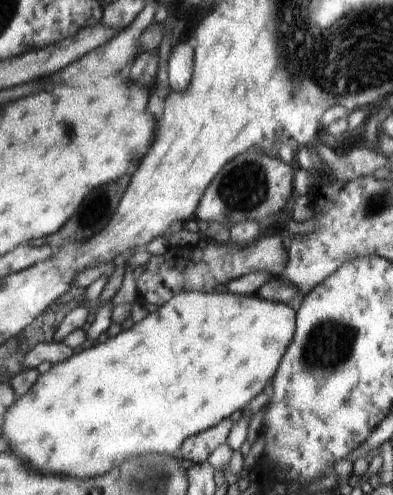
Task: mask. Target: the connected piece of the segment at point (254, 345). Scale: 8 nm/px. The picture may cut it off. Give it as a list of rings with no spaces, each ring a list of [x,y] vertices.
[[[196,291],[179,292],[167,299],[166,304],[159,306],[156,312],[149,313],[146,318],[138,323],[129,323],[120,334],[109,338],[104,343],[94,342],[87,345],[86,349],[78,354],[73,354],[68,360],[50,366],[47,373],[39,374],[34,386],[20,396],[4,419],[4,439],[8,440],[10,452],[20,457],[20,460],[28,462],[28,468],[36,468],[40,472],[52,472],[60,476],[78,476],[78,478],[90,478],[100,476],[118,466],[126,460],[126,456],[138,456],[138,454],[160,454],[160,456],[178,456],[180,446],[184,440],[196,436],[204,430],[216,426],[222,420],[229,418],[238,410],[245,410],[252,398],[258,396],[278,370],[282,357],[292,342],[295,333],[295,310],[287,304],[280,302],[268,302],[262,300],[257,294],[254,296],[242,296],[232,292],[199,293]]]

